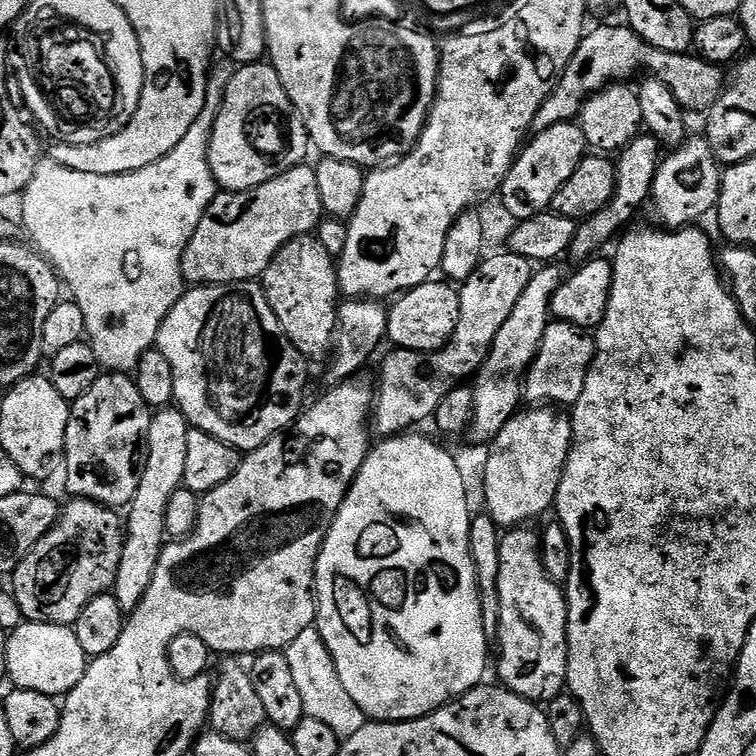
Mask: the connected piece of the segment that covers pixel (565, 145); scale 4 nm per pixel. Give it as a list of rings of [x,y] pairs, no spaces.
[[[579,123],[550,126],[550,130],[535,133],[521,147],[519,156],[512,161],[512,169],[506,174],[504,183],[498,189],[498,195],[506,204],[507,215],[513,216],[513,221],[519,222],[549,211],[558,190],[562,190],[562,186],[570,182],[570,174],[578,170],[588,151],[586,134]]]

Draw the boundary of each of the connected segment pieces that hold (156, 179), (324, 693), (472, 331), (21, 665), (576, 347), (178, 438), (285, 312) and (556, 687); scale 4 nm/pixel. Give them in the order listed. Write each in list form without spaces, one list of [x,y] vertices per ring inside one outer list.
[[[220,62],[213,63],[209,74],[208,74],[208,85],[206,86],[206,102],[204,103],[204,109],[202,110],[202,114],[198,114],[198,118],[194,122],[194,126],[190,126],[190,134],[186,134],[186,138],[182,138],[182,142],[178,142],[178,146],[174,146],[174,150],[170,154],[166,154],[162,159],[158,162],[154,162],[150,166],[146,166],[142,170],[134,170],[133,172],[127,172],[126,174],[118,174],[117,176],[107,176],[106,174],[82,174],[82,170],[70,170],[66,166],[62,166],[58,162],[54,162],[50,158],[41,159],[40,164],[34,170],[34,178],[32,181],[28,183],[27,188],[24,189],[22,193],[22,201],[24,200],[24,205],[21,206],[19,215],[22,217],[22,228],[25,233],[28,232],[32,235],[31,243],[35,245],[37,249],[46,257],[49,264],[52,265],[56,270],[56,275],[60,277],[63,287],[65,289],[68,288],[70,291],[71,299],[75,300],[78,306],[82,306],[82,314],[86,314],[86,336],[90,341],[92,348],[96,351],[96,357],[100,359],[101,369],[107,370],[112,374],[128,374],[136,369],[138,366],[138,362],[142,358],[142,354],[144,352],[153,351],[156,335],[160,333],[160,327],[162,326],[162,322],[166,318],[166,314],[170,314],[170,310],[172,307],[176,305],[176,303],[181,300],[186,291],[186,281],[184,279],[184,275],[182,274],[182,266],[180,263],[182,262],[182,258],[184,257],[184,251],[186,250],[186,246],[190,242],[190,238],[194,238],[194,230],[198,230],[198,222],[202,222],[202,214],[206,214],[206,210],[210,206],[210,202],[214,202],[214,198],[218,194],[218,185],[216,183],[216,179],[214,178],[214,174],[211,170],[211,164],[208,161],[208,147],[210,146],[210,138],[212,137],[212,131],[214,130],[214,122],[218,118],[218,110],[222,110],[222,98],[226,94],[226,86],[230,86],[230,78],[234,78],[234,74],[237,70],[237,65],[231,62],[223,62],[224,64],[220,64]]]
[[[315,626],[302,630],[294,642],[286,649],[286,655],[290,662],[290,671],[294,674],[294,682],[298,686],[298,694],[302,698],[304,715],[310,718],[318,718],[325,726],[330,726],[334,734],[340,736],[341,741],[346,741],[366,722],[362,706],[350,698],[346,686],[342,686],[342,678],[338,678],[338,666],[334,666],[334,658],[330,650],[326,650],[326,642],[322,642],[320,632]]]
[[[501,250],[497,256],[491,256],[481,260],[480,268],[459,285],[458,326],[448,345],[437,352],[396,348],[381,362],[380,385],[375,385],[370,413],[370,424],[377,437],[399,436],[415,429],[412,427],[423,420],[431,421],[442,398],[459,384],[471,381],[486,362],[490,346],[494,346],[494,338],[498,338],[498,330],[502,330],[506,318],[510,318],[534,271],[533,261],[513,252]]]
[[[25,622],[19,624],[8,637],[8,680],[22,690],[63,698],[70,690],[74,690],[74,686],[78,686],[78,682],[82,682],[89,663],[90,657],[82,650],[78,634],[72,626]]]
[[[564,320],[549,323],[546,334],[542,334],[542,346],[524,378],[523,399],[532,406],[575,406],[582,398],[582,386],[586,386],[594,357],[596,342],[585,329]]]
[[[175,406],[159,409],[150,422],[148,461],[144,463],[144,473],[132,503],[126,508],[124,549],[114,589],[118,606],[122,606],[126,614],[132,613],[138,602],[142,602],[146,590],[150,590],[154,570],[160,561],[160,552],[166,543],[166,506],[170,506],[170,498],[182,487],[186,474],[186,438],[189,427],[184,413]]]
[[[309,234],[286,242],[262,277],[270,310],[274,310],[282,330],[305,358],[327,357],[336,339],[336,310],[342,296],[340,281],[336,278],[337,267],[337,261],[326,252],[322,242]]]
[[[521,526],[500,537],[500,567],[497,588],[501,603],[499,683],[533,702],[547,702],[561,695],[568,682],[568,598],[565,589],[546,574],[540,557],[540,532]]]

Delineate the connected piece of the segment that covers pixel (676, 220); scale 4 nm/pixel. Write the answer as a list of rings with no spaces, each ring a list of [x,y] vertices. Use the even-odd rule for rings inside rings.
[[[689,139],[679,148],[669,151],[660,161],[656,169],[656,177],[652,183],[651,207],[656,207],[660,215],[659,223],[665,229],[675,230],[695,225],[704,215],[711,213],[720,203],[720,177],[722,165],[716,159],[714,150],[707,139]]]

